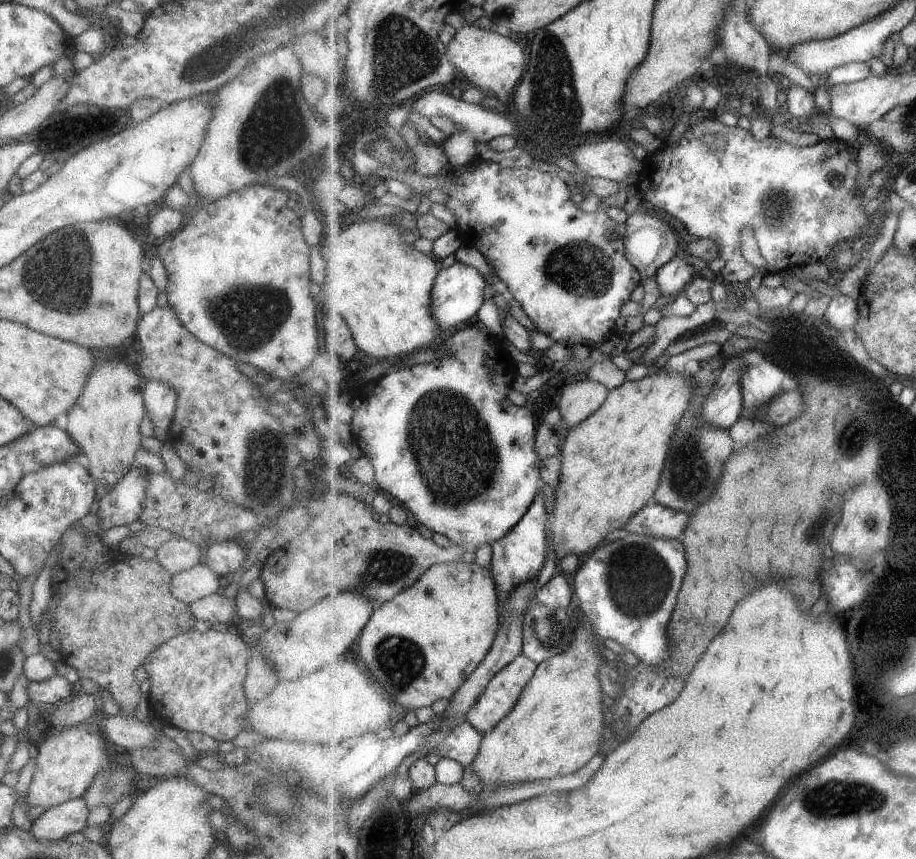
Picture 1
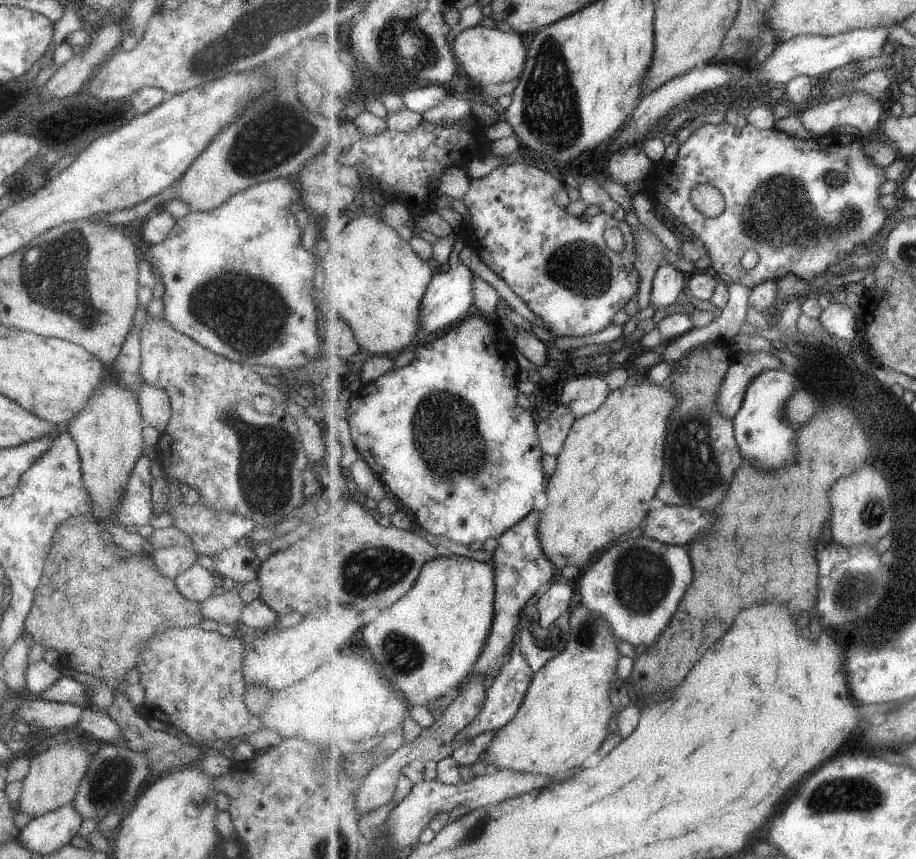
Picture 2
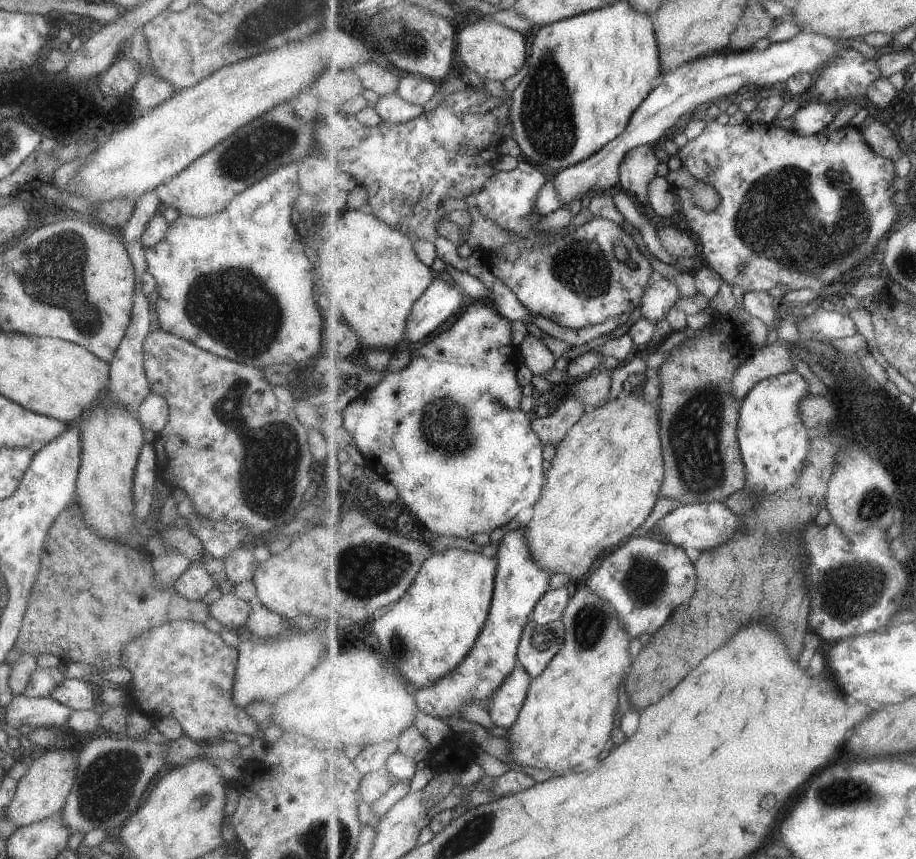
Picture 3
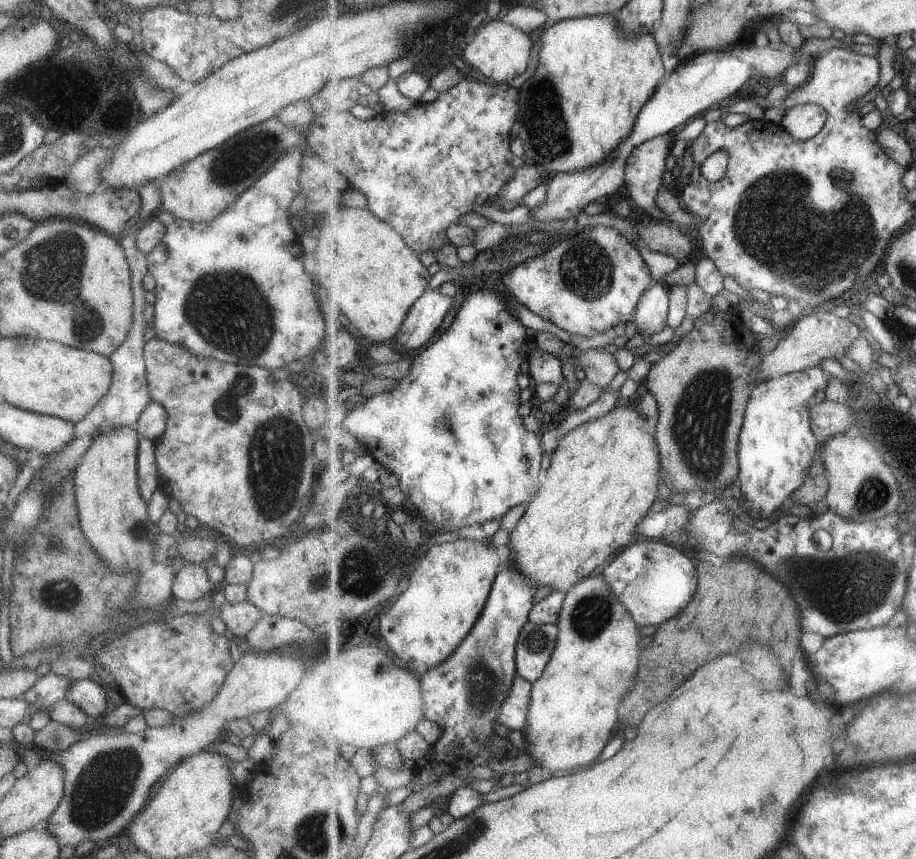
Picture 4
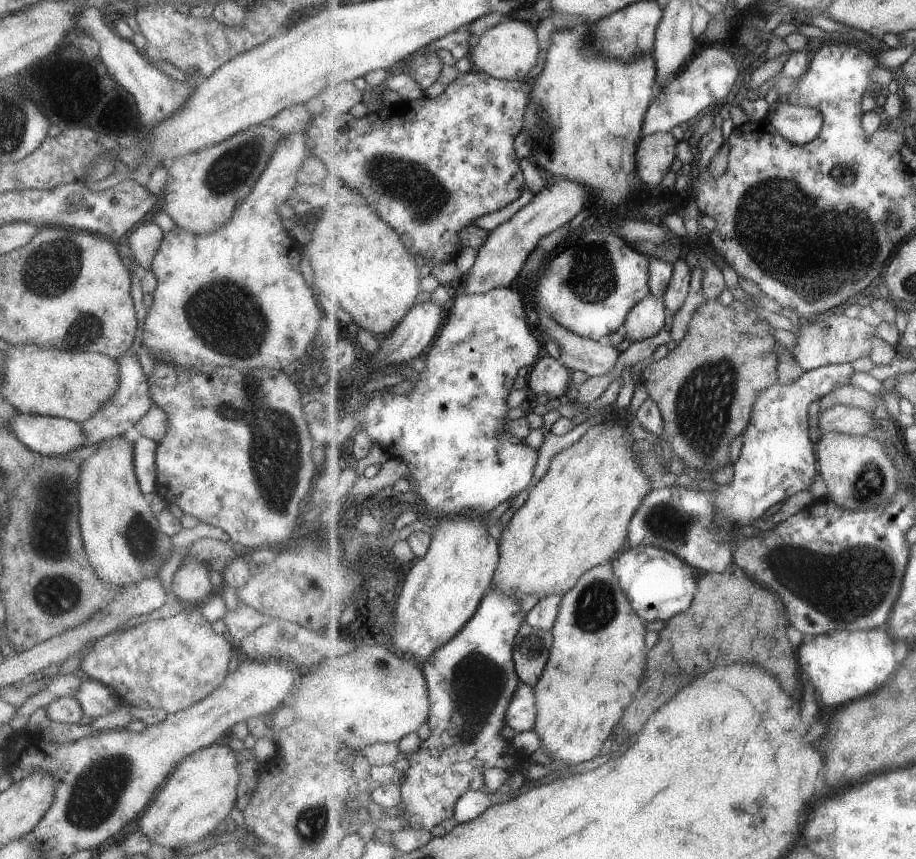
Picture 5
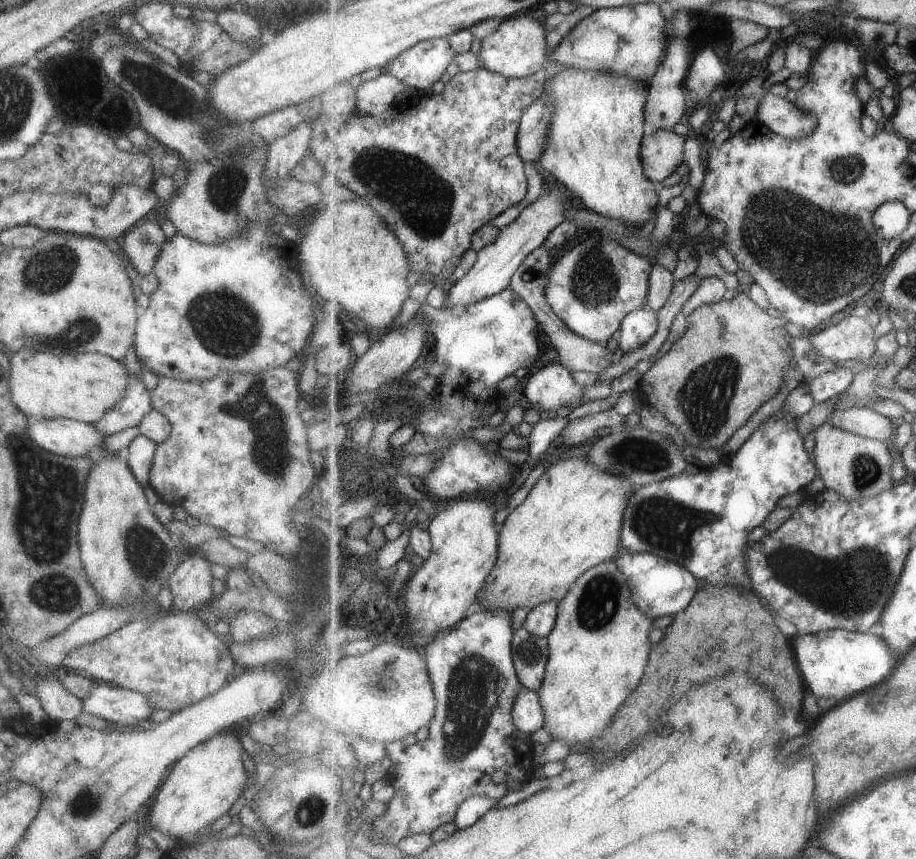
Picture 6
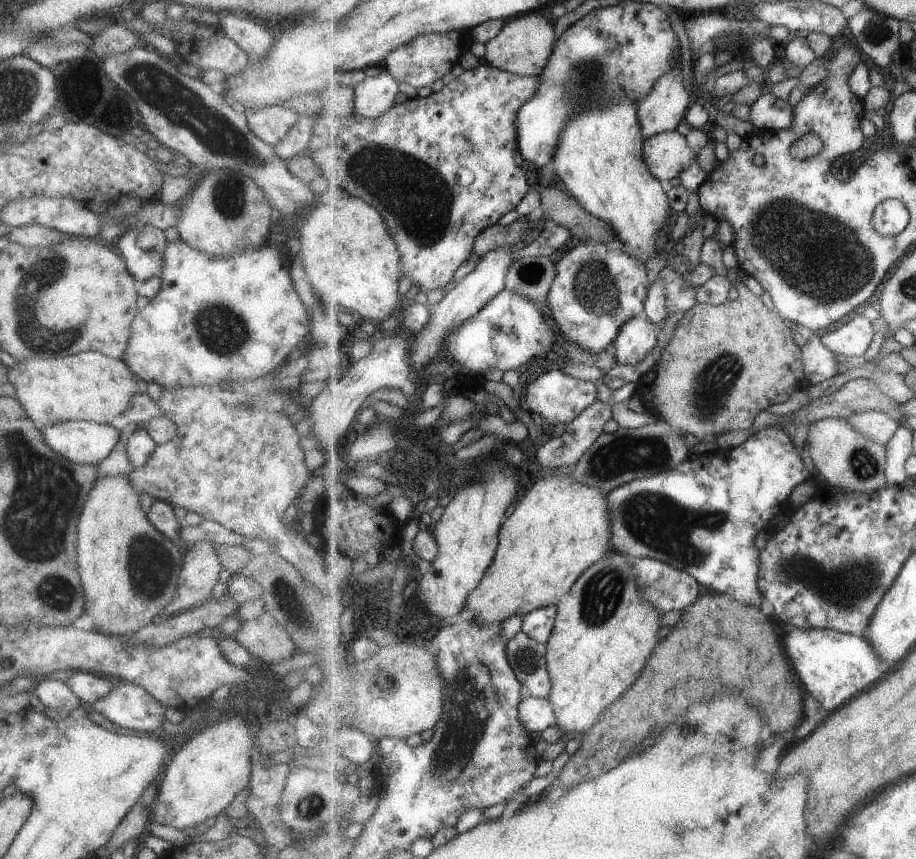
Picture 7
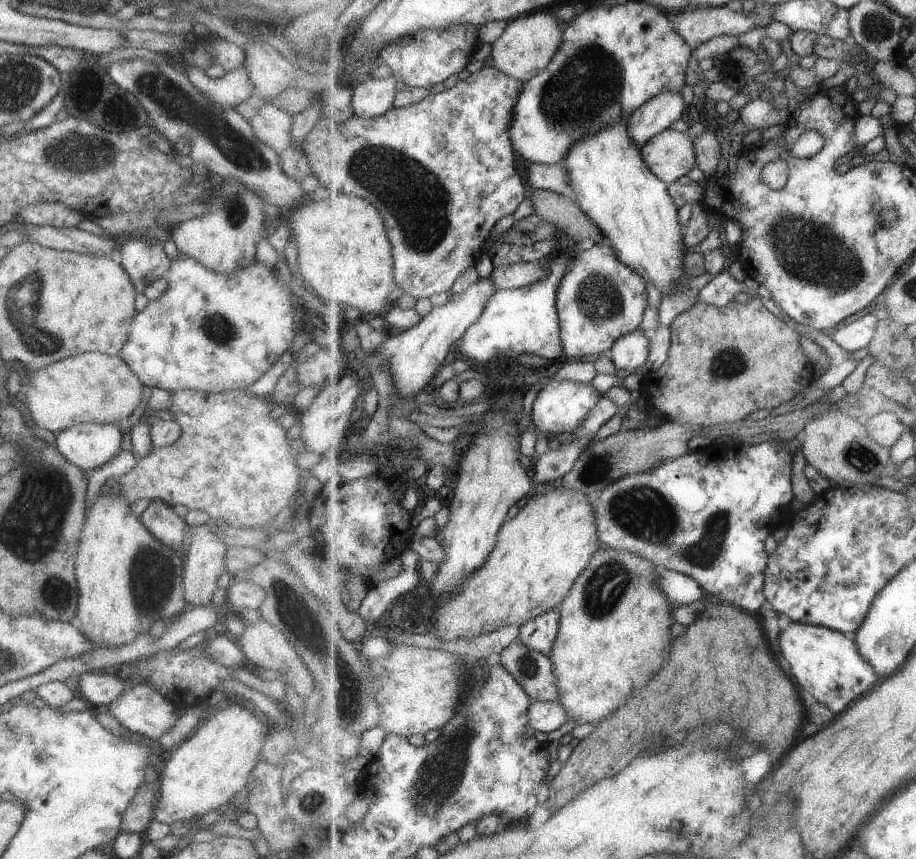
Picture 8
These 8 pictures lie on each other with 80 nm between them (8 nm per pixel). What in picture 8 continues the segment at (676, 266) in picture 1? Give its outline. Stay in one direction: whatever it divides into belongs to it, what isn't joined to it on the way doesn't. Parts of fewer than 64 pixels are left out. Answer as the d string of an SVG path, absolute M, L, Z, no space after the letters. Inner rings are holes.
M633 330L631 334L621 336L616 345L609 352L613 365L618 370L636 373L649 360L649 336L643 330Z

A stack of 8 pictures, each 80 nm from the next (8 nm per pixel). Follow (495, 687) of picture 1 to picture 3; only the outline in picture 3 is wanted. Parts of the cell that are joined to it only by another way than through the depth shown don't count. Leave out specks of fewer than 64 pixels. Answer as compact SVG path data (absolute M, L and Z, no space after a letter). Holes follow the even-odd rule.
M521 664L505 679L488 710L497 727L509 730L518 721L533 679Z

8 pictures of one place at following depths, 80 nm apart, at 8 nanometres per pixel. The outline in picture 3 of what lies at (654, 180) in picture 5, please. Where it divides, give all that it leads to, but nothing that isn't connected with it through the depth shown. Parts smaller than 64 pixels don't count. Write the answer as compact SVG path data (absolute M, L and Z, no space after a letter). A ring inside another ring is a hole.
M643 145L630 150L625 156L620 168L621 186L634 194L639 206L650 207L649 186L657 178L657 168L661 160L655 152L657 145Z

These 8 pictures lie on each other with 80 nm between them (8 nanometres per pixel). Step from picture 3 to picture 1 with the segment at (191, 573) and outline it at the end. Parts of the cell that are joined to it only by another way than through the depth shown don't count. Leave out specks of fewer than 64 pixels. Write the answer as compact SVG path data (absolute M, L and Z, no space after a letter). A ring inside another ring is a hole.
M200 563L169 576L169 594L183 603L194 602L203 596L217 593L223 585L221 578Z

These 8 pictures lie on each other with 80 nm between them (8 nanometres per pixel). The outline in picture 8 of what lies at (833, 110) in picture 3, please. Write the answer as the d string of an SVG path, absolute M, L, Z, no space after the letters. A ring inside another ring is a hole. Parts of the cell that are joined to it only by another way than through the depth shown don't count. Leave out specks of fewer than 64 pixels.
M752 100L740 111L740 118L751 129L768 129L777 124L788 124L791 116L788 108L777 109L769 100Z

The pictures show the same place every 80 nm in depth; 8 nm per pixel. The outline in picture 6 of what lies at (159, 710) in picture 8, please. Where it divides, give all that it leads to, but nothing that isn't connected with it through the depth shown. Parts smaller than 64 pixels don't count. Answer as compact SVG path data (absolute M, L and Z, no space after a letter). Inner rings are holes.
M99 681L81 698L82 711L115 723L121 728L137 728L141 720L154 717L155 710L139 691Z

